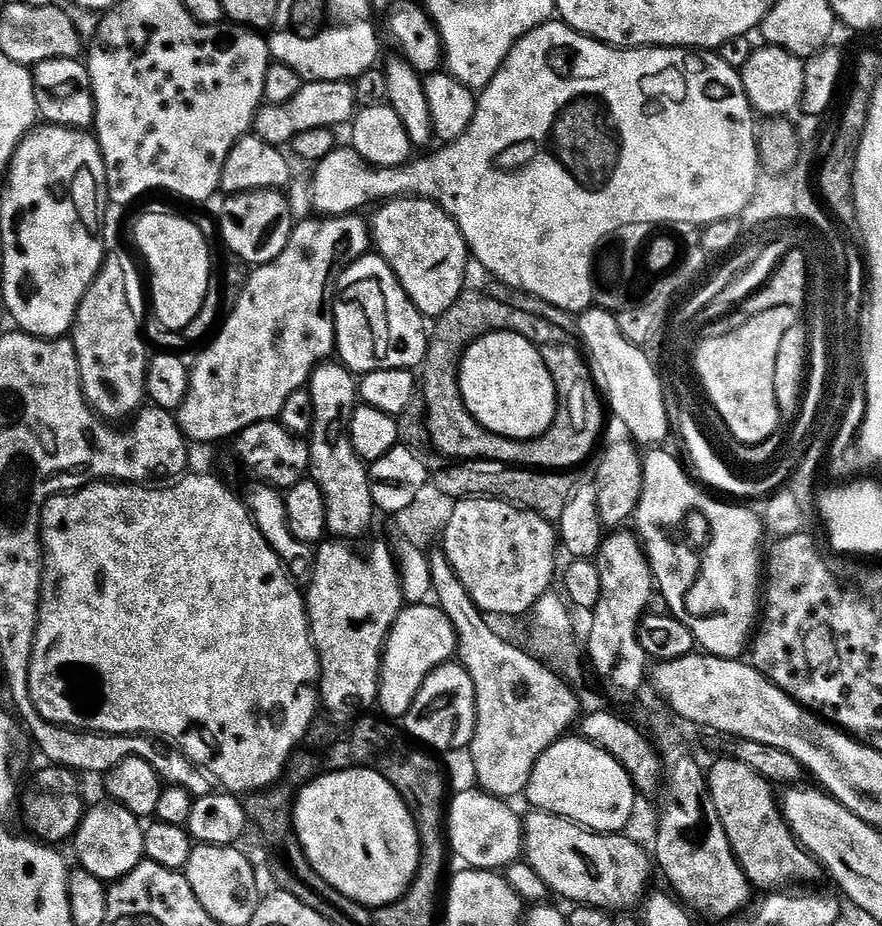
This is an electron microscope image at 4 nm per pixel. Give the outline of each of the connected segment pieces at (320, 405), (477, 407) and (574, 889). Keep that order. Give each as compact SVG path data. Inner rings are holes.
M339 362L319 364L306 385L314 402L314 422L310 433L310 479L322 490L326 502L326 526L337 540L356 542L368 532L372 515L377 515L371 500L369 465L360 459L350 438L350 422L358 407L358 380Z
M491 332L480 336L468 345L464 357L460 360L460 393L474 418L490 431L499 436L509 436L511 440L534 440L541 436L556 417L558 401L556 383L546 370L546 362L539 347L532 345L527 336L516 332Z
M529 811L529 816L523 817L524 848L523 859L542 878L542 882L548 887L549 893L565 896L573 900L576 906L588 905L591 908L613 910L612 908L632 908L645 899L649 891L648 879L654 872L654 864L641 845L625 834L605 834L602 832L589 832L581 828L573 820L567 820L561 816L555 816L549 812Z

